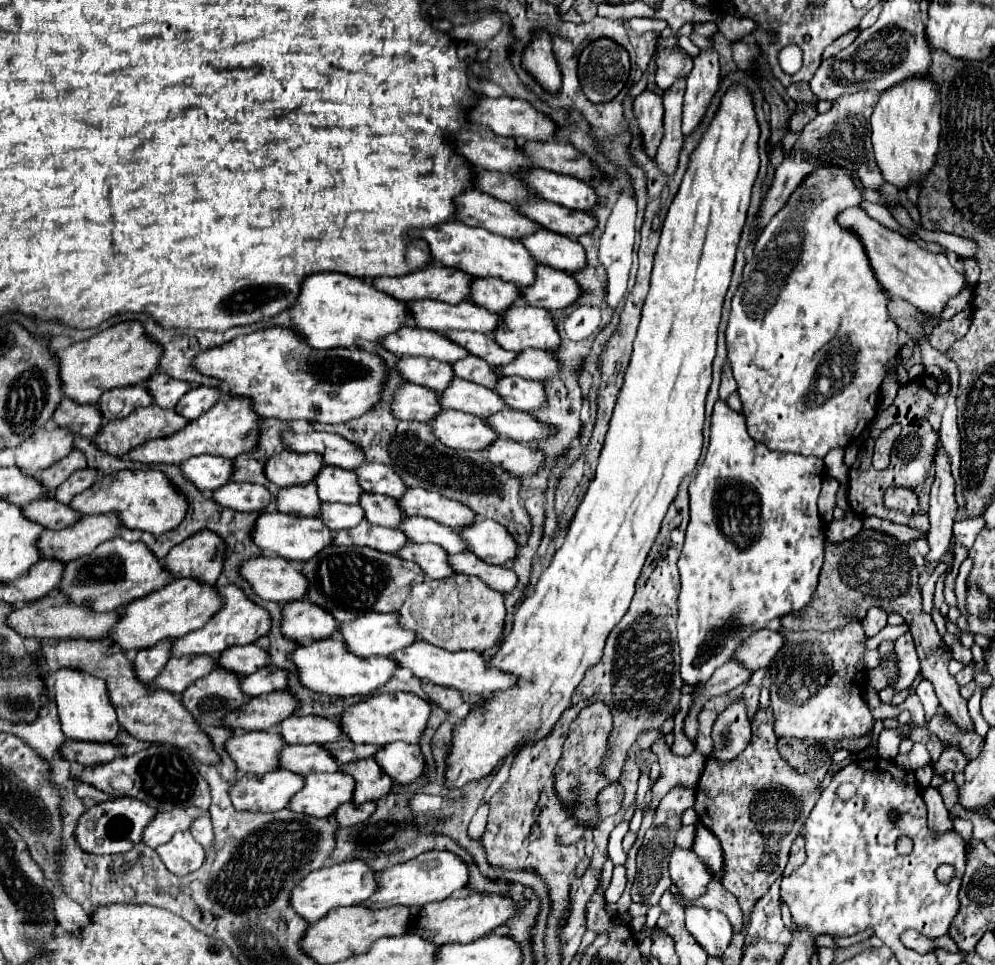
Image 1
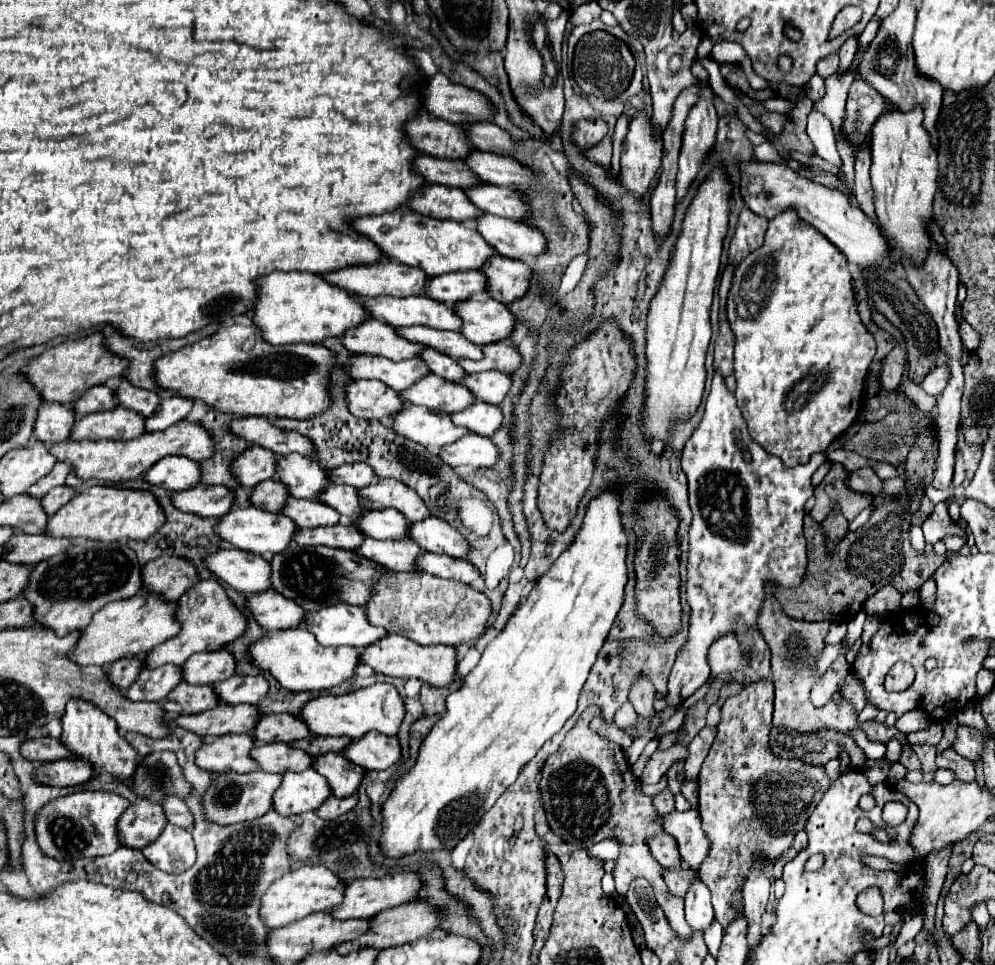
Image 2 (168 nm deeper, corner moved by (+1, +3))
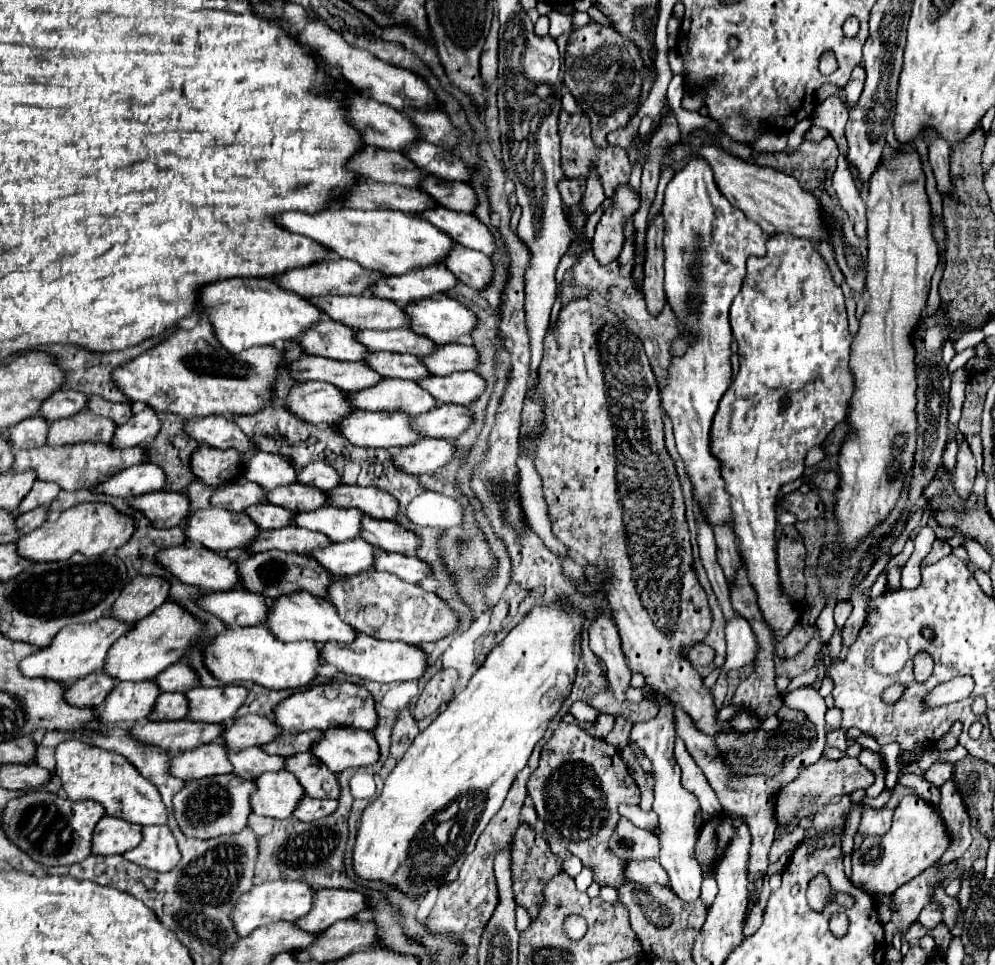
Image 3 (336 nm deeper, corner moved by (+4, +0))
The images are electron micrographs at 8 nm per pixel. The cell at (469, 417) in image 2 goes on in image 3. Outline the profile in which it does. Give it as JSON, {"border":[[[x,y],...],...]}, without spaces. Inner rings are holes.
{"border":[[[440,405],[432,409],[432,413],[424,413],[424,417],[414,417],[412,427],[424,435],[434,439],[454,441],[474,423],[472,413],[464,405]]]}

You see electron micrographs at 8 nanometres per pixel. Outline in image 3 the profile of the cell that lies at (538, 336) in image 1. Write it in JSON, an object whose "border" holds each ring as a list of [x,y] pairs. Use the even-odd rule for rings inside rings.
{"border":[[[432,297],[432,301],[406,307],[412,317],[412,329],[432,337],[438,345],[456,343],[462,335],[472,335],[478,327],[478,315],[450,297]]]}

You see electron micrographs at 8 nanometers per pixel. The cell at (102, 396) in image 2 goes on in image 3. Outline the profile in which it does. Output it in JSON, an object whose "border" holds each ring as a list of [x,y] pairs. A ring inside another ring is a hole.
{"border":[[[60,389],[52,393],[52,397],[48,397],[48,403],[44,403],[44,413],[40,415],[46,417],[46,421],[66,419],[84,411],[86,405],[88,405],[88,397],[84,393],[74,389]]]}

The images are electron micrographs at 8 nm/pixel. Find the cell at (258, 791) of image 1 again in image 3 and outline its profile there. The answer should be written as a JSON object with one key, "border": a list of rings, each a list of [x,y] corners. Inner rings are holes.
{"border":[[[234,773],[230,775],[214,775],[214,777],[204,777],[200,781],[190,781],[176,797],[174,797],[174,815],[184,831],[186,837],[196,837],[196,839],[212,839],[220,835],[232,835],[240,833],[248,825],[248,817],[252,815],[252,795],[256,793],[256,783],[242,779]]]}

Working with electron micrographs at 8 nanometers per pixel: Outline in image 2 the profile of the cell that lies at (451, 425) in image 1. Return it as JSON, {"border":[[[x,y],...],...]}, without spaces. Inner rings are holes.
{"border":[[[403,406],[403,410],[393,416],[389,428],[411,442],[439,448],[467,434],[467,430],[451,422],[449,414],[431,412],[425,406]]]}

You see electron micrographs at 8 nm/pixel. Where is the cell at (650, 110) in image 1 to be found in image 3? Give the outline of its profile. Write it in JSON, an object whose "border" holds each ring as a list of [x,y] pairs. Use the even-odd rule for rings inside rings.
{"border":[[[628,183],[618,185],[612,197],[612,205],[604,211],[600,223],[596,225],[596,233],[592,239],[596,259],[606,263],[618,259],[624,247],[624,223],[638,211],[638,207],[640,193],[634,191]]]}

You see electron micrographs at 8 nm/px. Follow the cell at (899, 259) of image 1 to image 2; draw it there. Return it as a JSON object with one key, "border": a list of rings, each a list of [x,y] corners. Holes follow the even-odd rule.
{"border":[[[739,162],[741,186],[739,192],[751,212],[765,216],[767,220],[775,218],[779,212],[793,208],[803,224],[813,226],[827,240],[831,240],[847,258],[849,264],[857,266],[875,266],[879,260],[887,260],[889,244],[879,228],[857,208],[853,206],[837,188],[829,188],[797,174],[793,168],[777,162]]]}

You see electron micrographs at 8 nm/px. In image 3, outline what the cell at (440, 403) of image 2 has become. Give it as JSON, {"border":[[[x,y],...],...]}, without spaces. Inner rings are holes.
{"border":[[[384,379],[372,389],[350,393],[350,401],[356,409],[366,411],[402,411],[408,415],[422,415],[438,407],[436,399],[428,395],[416,381]]]}

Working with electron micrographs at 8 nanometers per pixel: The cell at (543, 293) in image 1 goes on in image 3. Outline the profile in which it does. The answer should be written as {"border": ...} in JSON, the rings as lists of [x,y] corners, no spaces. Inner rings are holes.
{"border":[[[460,245],[460,249],[456,249],[456,253],[452,253],[452,257],[448,257],[448,261],[444,263],[448,265],[448,269],[452,269],[452,273],[456,273],[456,277],[464,285],[476,291],[486,291],[492,285],[494,279],[492,259],[480,251],[472,251]]]}

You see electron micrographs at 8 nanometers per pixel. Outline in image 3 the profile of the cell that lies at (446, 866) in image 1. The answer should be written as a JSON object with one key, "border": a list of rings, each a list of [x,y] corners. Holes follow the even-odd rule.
{"border":[[[318,889],[312,911],[308,917],[298,919],[296,923],[300,929],[308,933],[322,933],[336,921],[352,919],[360,911],[368,909],[370,901],[360,891],[346,891],[346,889]]]}

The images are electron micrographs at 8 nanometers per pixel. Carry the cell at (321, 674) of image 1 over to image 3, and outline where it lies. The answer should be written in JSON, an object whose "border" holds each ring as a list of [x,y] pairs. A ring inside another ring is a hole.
{"border":[[[244,627],[228,629],[204,647],[204,657],[208,669],[222,681],[254,681],[268,689],[298,689],[310,685],[318,677],[318,667],[322,665],[320,649],[314,641],[284,643],[274,637],[268,627]]]}

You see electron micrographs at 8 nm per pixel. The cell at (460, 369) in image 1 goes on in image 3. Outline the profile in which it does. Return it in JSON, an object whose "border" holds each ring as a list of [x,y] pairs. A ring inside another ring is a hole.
{"border":[[[374,351],[368,355],[366,363],[384,377],[398,377],[398,379],[412,379],[412,381],[430,377],[430,371],[422,363],[422,359],[408,353],[400,355],[400,353]]]}

